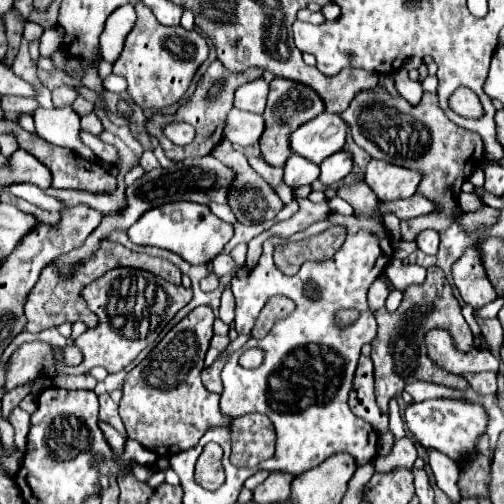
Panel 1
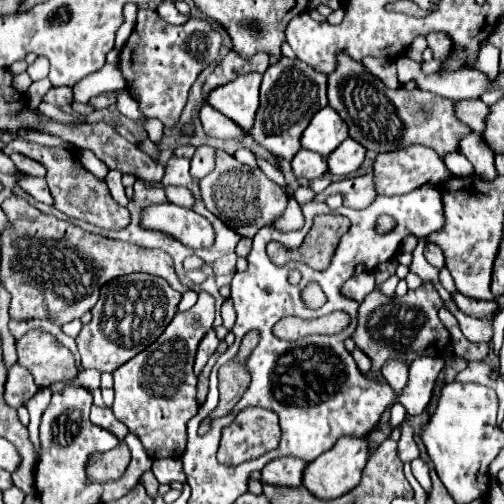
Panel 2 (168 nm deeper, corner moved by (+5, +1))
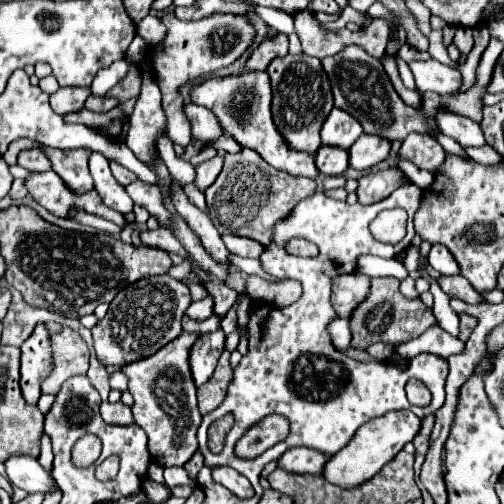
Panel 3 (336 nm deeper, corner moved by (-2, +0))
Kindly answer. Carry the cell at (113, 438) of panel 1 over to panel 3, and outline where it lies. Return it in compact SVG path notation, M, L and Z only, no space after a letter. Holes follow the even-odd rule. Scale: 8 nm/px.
M121 400L115 402L115 404L103 402L101 404L101 418L107 424L117 424L117 426L129 426L129 424L133 424L131 408L127 404L123 404Z

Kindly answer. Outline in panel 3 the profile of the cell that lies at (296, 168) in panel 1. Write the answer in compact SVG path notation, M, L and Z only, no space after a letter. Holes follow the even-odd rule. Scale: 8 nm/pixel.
M321 146L315 152L315 166L323 176L339 176L349 168L349 156L343 148Z

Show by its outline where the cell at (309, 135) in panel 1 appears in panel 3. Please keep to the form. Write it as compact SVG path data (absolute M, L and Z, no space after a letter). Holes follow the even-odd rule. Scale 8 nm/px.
M333 108L321 128L321 142L325 146L337 146L347 150L361 134L363 134L363 128L359 126L357 120L353 120L351 114L339 108Z

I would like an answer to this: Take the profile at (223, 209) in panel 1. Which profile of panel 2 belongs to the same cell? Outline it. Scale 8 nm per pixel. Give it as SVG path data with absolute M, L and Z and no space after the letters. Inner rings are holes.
M168 186L165 188L167 198L179 206L192 208L194 206L194 196L184 187Z

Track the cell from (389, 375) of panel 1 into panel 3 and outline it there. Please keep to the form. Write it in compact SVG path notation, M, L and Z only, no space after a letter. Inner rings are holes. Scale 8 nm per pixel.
M371 278L371 292L363 304L359 304L349 320L353 332L353 348L367 348L373 342L385 342L399 346L411 338L421 336L427 328L437 324L433 310L427 308L419 298L405 298L399 291L400 281L397 278Z

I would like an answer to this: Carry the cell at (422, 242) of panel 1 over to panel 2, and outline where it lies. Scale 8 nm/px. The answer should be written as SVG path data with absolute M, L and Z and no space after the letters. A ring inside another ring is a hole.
M428 243L424 255L426 255L426 261L428 261L430 265L434 265L436 269L442 269L442 267L444 267L444 255L442 255L442 249L440 249L438 245Z

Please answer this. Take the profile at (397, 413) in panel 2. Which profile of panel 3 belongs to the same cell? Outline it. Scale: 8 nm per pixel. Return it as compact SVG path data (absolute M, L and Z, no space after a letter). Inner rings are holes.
M411 410L387 412L385 416L363 424L349 440L349 444L327 460L327 472L323 468L325 480L341 488L357 488L359 484L371 480L407 442L415 438L415 432L419 432L419 424L421 420Z

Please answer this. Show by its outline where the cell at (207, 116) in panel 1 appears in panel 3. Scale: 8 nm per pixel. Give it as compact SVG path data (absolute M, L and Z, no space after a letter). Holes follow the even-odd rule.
M277 34L277 38L261 42L251 52L251 56L247 58L243 70L245 72L249 72L249 70L265 70L273 58L287 56L287 46L289 46L289 42L287 42L287 36L285 34Z

